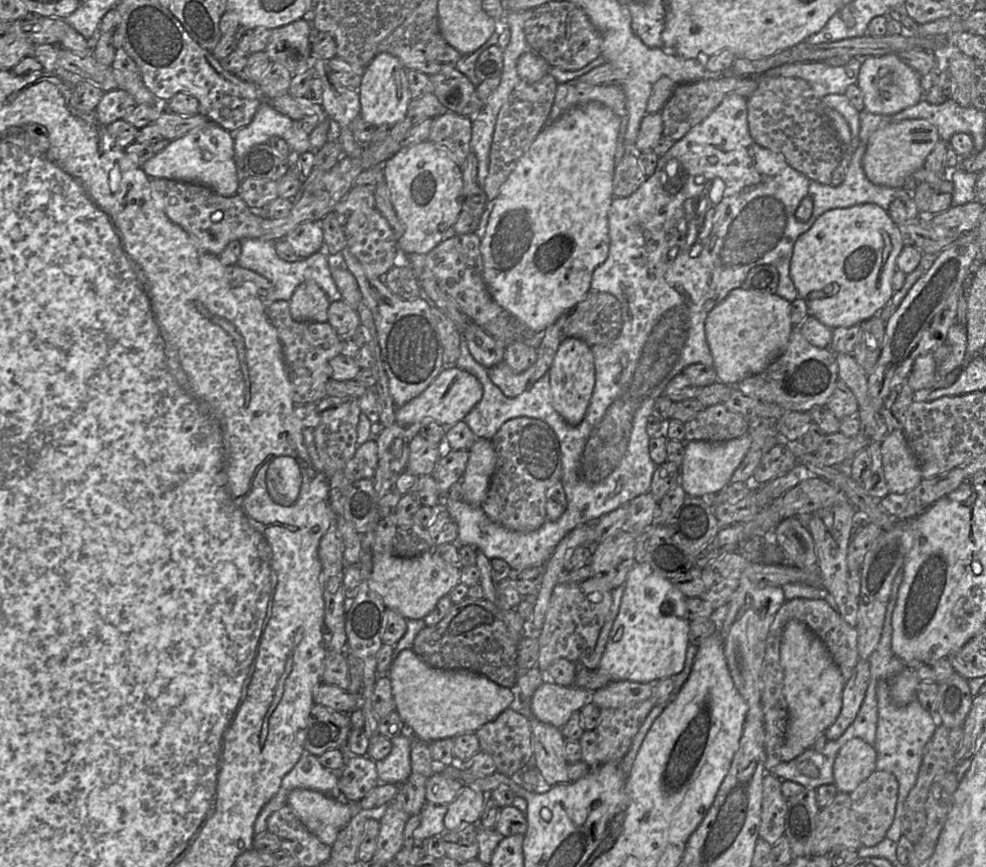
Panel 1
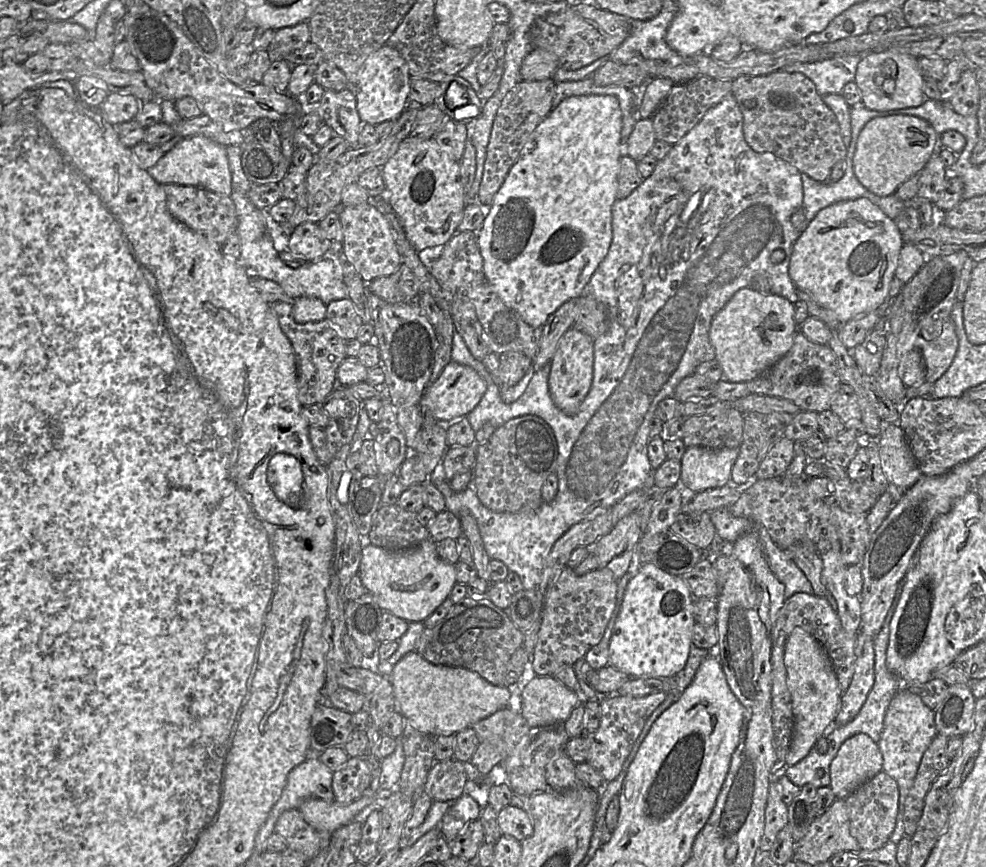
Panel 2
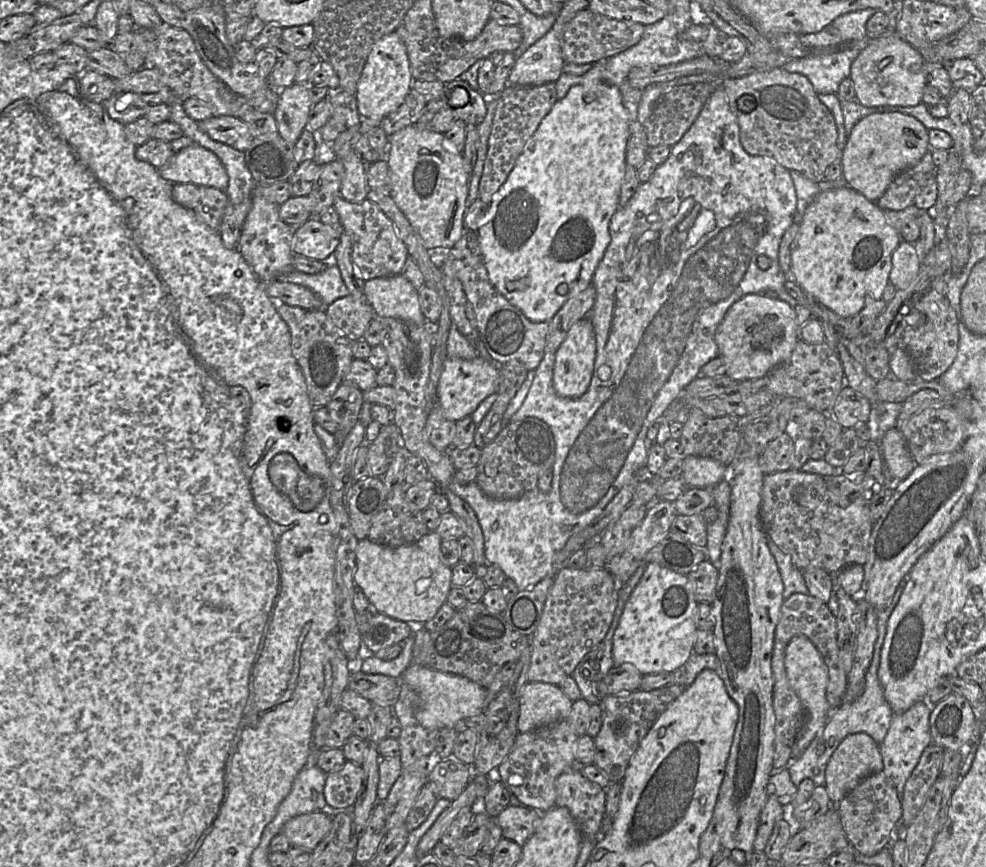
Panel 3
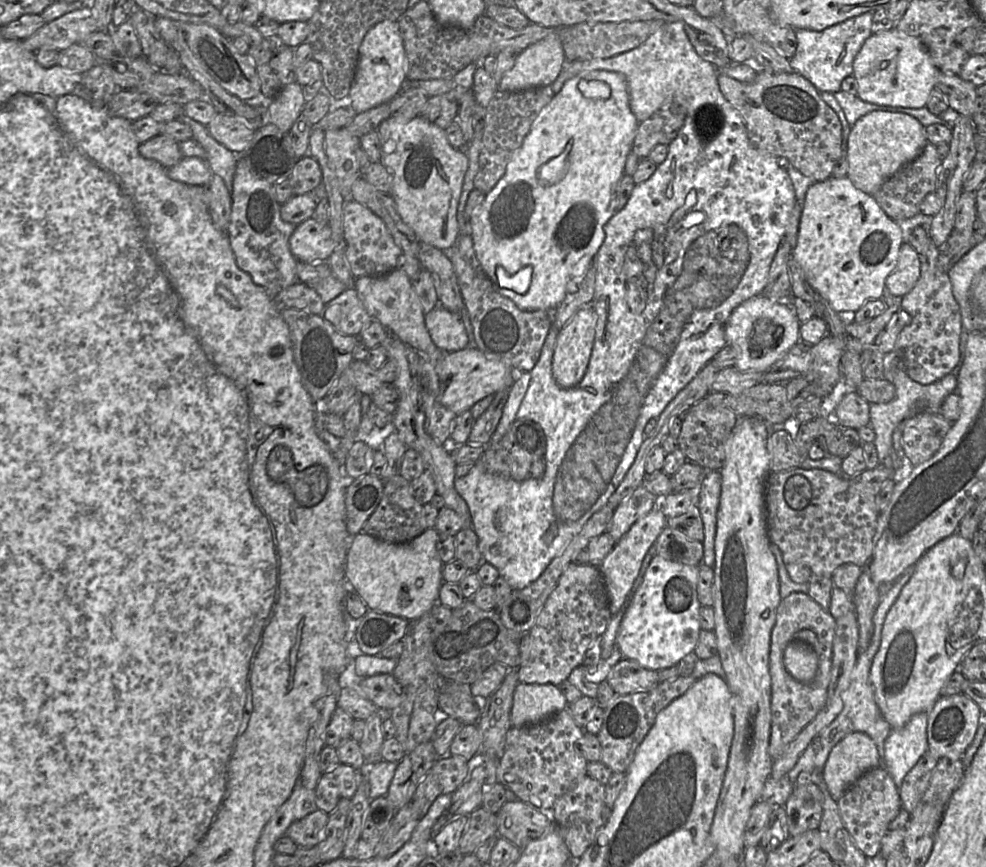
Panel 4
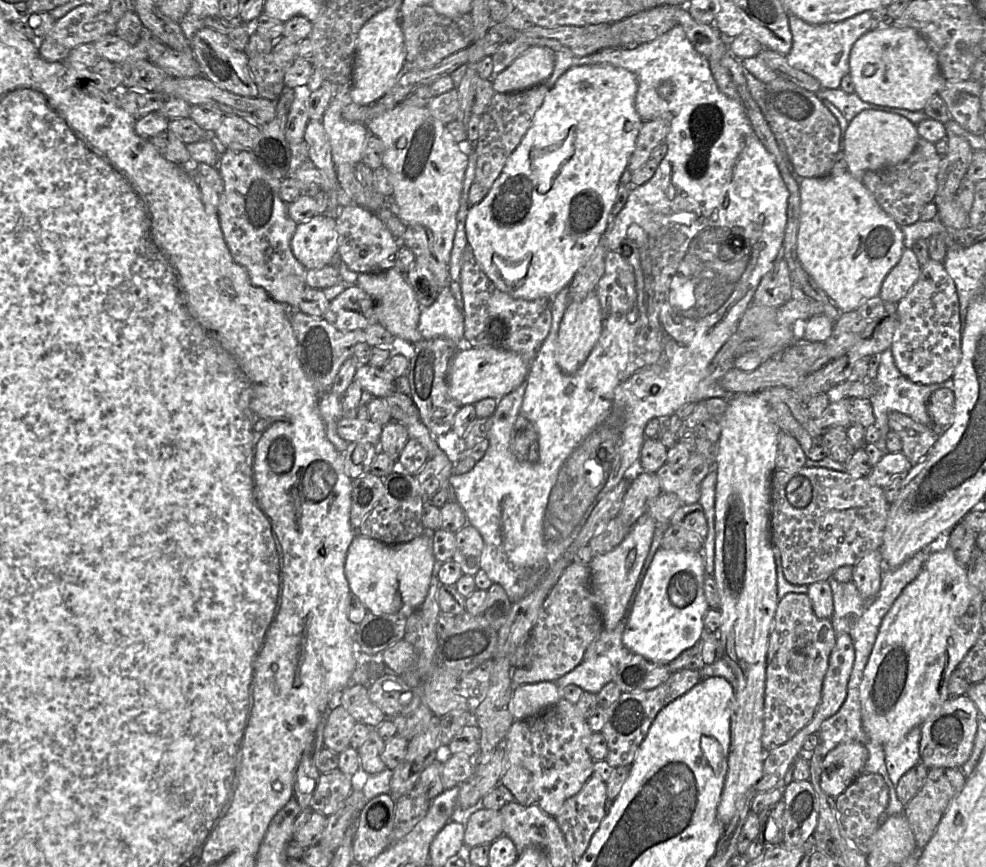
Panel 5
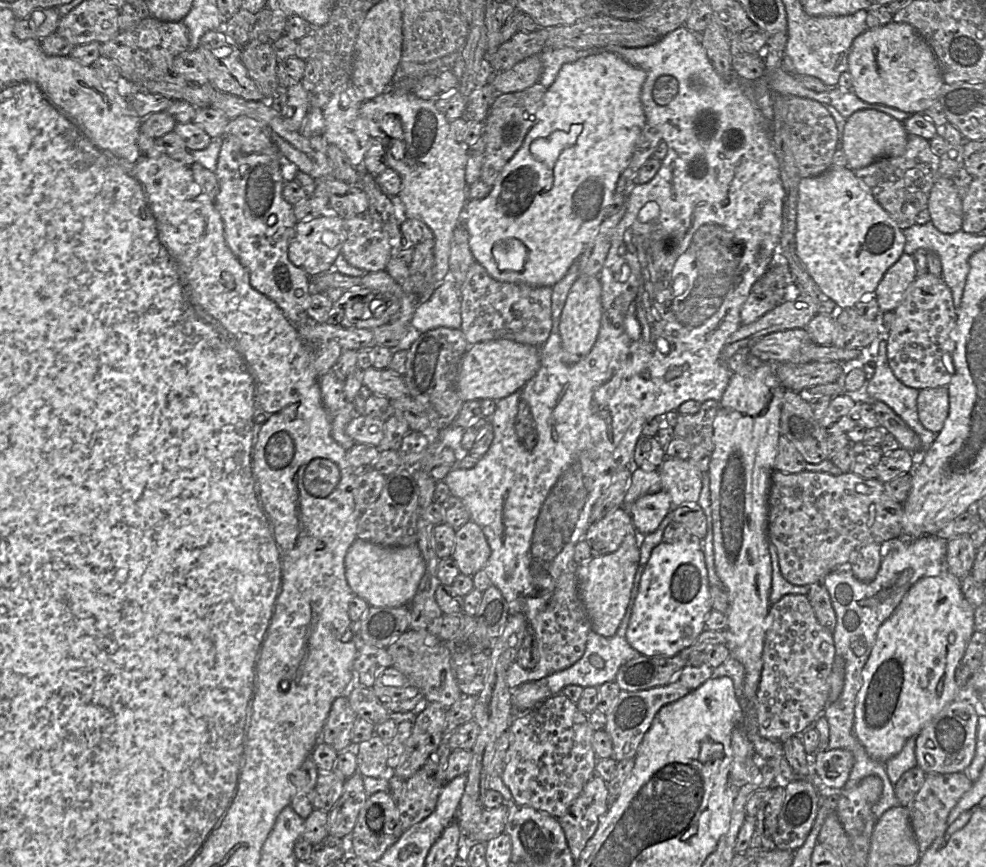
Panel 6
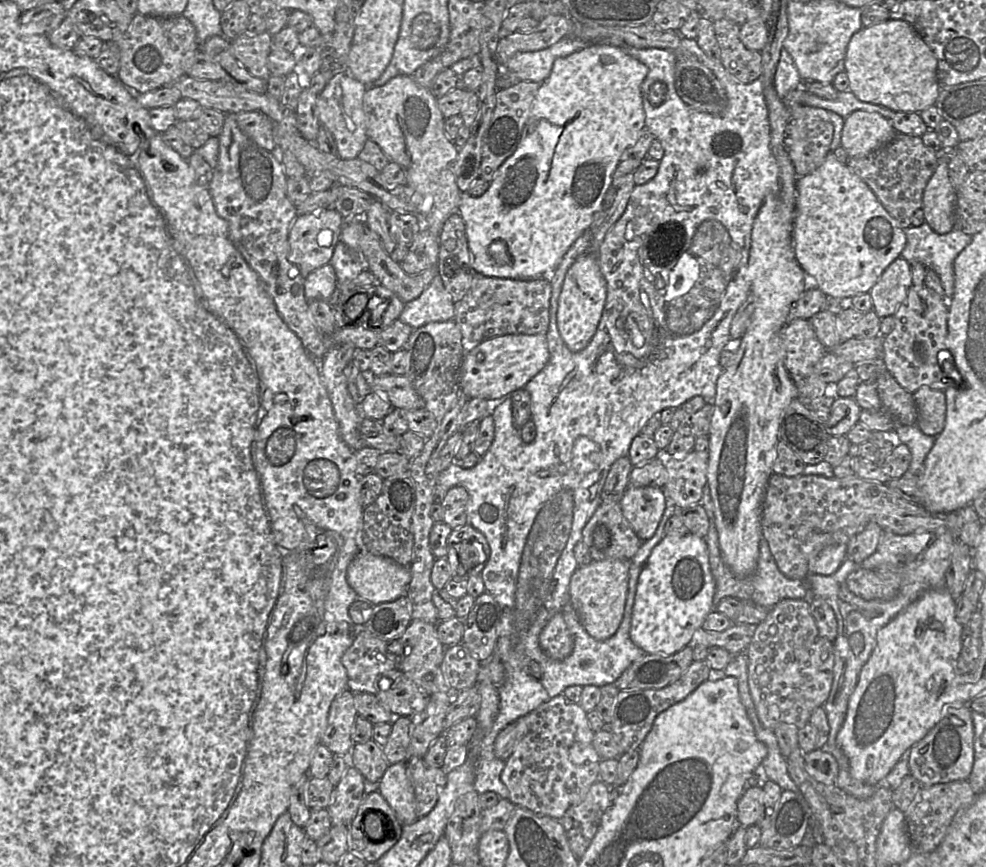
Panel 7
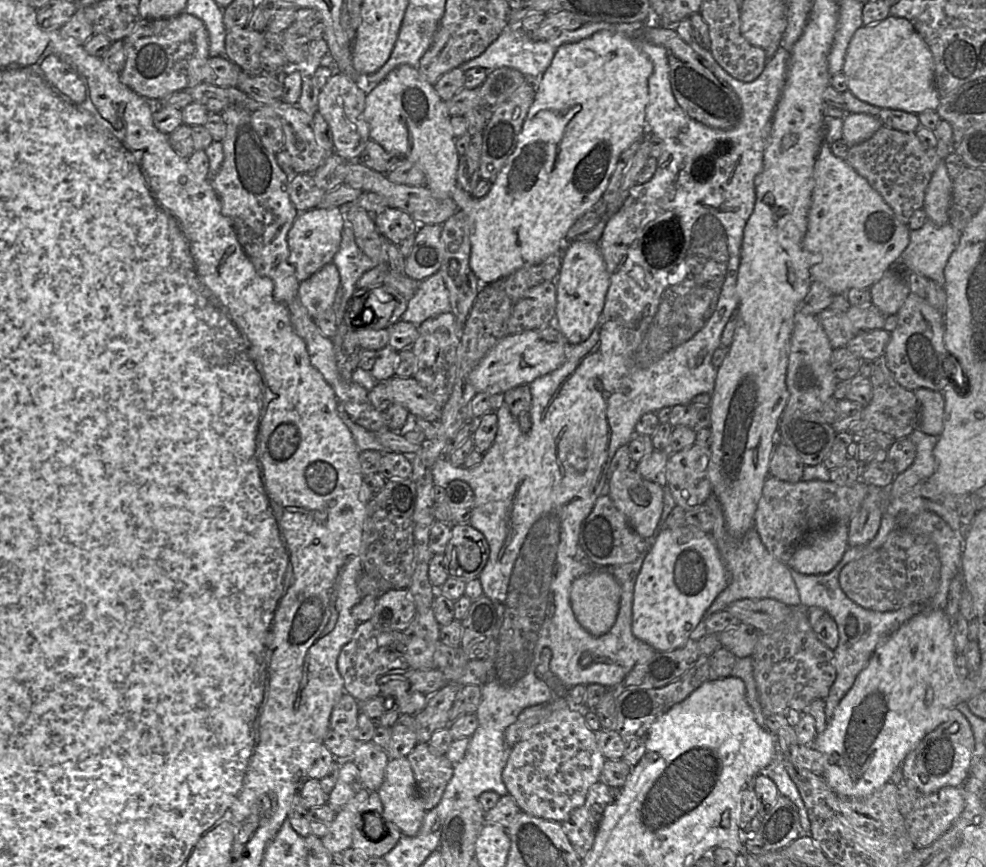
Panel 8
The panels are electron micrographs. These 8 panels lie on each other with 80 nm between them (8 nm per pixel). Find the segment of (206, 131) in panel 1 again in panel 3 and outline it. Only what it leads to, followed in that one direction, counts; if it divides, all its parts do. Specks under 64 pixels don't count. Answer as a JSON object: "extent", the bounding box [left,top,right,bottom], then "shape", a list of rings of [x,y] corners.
{"extent":[158,143,228,191],"shape":[[[195,143],[175,153],[158,172],[172,184],[193,183],[223,191],[228,185],[227,172],[218,156]]]}

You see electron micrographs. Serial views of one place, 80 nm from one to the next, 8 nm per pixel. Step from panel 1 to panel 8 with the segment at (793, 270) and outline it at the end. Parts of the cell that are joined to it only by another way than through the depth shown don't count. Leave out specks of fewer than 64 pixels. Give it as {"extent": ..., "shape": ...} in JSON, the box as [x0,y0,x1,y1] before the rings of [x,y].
{"extent":[804,142,910,294],"shape":[[[822,142],[814,166],[814,188],[808,213],[804,248],[811,254],[821,254],[822,260],[810,267],[812,281],[823,283],[834,294],[846,294],[852,288],[869,289],[884,273],[900,261],[910,241],[910,230],[896,217],[883,197],[844,159],[836,157],[830,145]]]}

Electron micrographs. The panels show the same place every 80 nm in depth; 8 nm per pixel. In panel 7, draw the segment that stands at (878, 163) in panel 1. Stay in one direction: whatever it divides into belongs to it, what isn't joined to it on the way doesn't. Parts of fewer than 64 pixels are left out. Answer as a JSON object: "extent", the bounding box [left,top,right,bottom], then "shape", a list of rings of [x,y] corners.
{"extent":[841,110,896,158],"shape":[[[856,110],[845,118],[841,145],[849,158],[865,157],[896,135],[891,120],[877,112]]]}

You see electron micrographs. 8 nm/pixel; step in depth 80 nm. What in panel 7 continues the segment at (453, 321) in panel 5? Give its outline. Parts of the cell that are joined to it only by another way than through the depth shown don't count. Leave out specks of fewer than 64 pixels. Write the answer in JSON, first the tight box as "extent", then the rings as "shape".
{"extent":[399,274,455,329],"shape":[[[437,274],[414,300],[406,302],[399,320],[417,329],[430,322],[454,320],[455,303]]]}

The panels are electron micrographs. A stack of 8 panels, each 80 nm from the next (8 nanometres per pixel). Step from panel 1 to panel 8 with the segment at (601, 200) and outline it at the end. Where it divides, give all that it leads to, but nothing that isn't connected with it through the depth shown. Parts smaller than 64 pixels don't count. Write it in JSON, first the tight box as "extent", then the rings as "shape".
{"extent":[451,30,653,284],"shape":[[[600,30],[589,38],[576,43],[563,44],[557,49],[551,64],[542,77],[539,78],[534,100],[524,120],[516,148],[497,174],[489,192],[482,198],[475,198],[457,184],[451,195],[458,209],[463,210],[469,219],[471,243],[469,265],[482,284],[494,282],[524,266],[540,263],[558,251],[559,247],[562,252],[565,252],[569,246],[569,241],[565,238],[569,228],[581,215],[590,210],[602,198],[621,153],[647,132],[648,79],[653,69],[652,61],[631,39],[609,30]]]}

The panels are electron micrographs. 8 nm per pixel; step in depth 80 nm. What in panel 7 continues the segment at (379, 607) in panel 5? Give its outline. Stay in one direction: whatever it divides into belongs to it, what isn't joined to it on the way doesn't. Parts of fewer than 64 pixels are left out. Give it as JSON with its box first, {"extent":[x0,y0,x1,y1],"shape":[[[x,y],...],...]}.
{"extent":[346,551,411,605],"shape":[[[359,551],[348,565],[346,578],[358,597],[378,605],[407,595],[411,571],[388,557]]]}

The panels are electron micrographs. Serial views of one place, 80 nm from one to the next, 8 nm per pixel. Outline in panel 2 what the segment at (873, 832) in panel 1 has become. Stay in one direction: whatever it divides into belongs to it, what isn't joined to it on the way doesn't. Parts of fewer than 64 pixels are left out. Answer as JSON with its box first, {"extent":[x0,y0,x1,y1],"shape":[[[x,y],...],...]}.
{"extent":[846,771,899,851],"shape":[[[881,771],[859,786],[846,799],[850,833],[861,850],[873,851],[883,847],[895,828],[898,814],[899,789],[894,778]]]}

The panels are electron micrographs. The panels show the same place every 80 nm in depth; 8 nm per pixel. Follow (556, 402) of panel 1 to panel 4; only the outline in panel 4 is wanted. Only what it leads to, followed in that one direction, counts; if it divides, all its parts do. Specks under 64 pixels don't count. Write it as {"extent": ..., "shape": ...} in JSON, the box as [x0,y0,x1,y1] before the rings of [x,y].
{"extent":[552,306,597,388],"shape":[[[586,306],[560,329],[553,355],[552,373],[562,388],[573,388],[583,379],[592,354],[597,314]]]}

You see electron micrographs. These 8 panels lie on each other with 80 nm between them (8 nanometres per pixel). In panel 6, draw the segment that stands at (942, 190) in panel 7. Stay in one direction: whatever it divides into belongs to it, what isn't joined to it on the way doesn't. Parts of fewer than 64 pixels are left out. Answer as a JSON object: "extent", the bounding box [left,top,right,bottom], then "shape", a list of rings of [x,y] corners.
{"extent":[927,176,962,234],"shape":[[[938,176],[927,202],[930,221],[942,233],[952,234],[961,230],[962,199],[951,178]]]}

